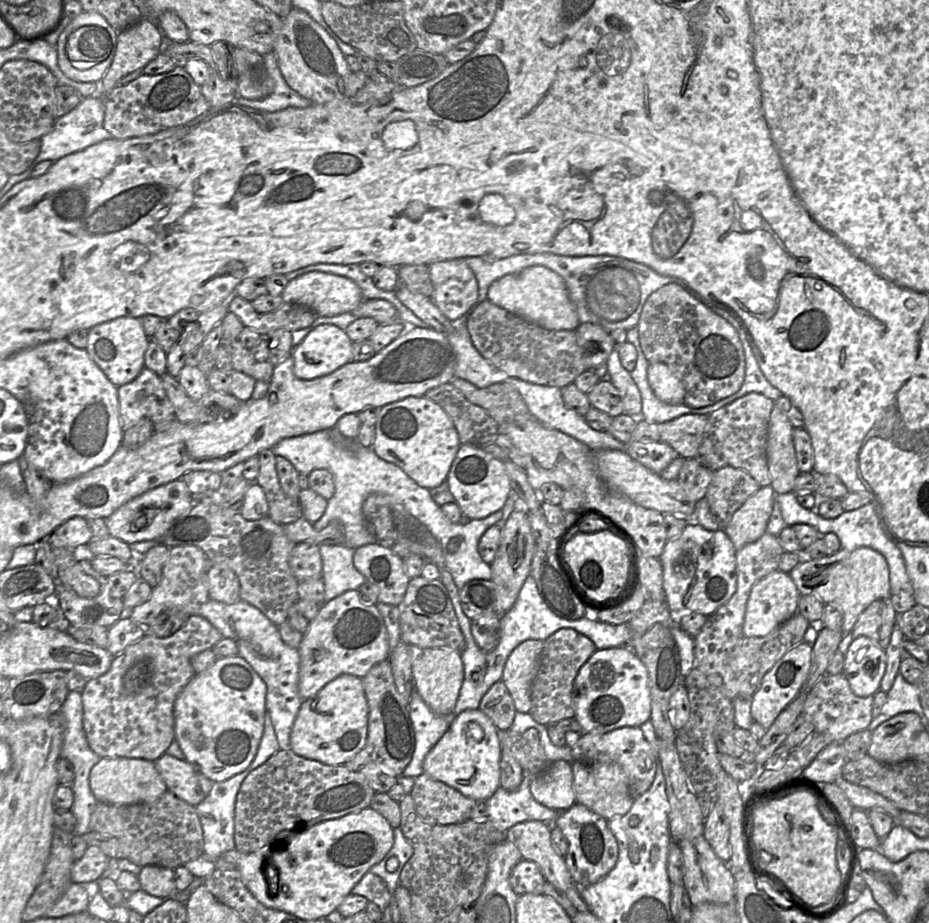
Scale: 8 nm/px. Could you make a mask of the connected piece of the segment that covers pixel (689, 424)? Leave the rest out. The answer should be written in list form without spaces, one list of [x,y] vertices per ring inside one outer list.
[[[686,414],[670,421],[657,423],[660,442],[671,446],[680,457],[695,458],[704,439],[708,416]]]

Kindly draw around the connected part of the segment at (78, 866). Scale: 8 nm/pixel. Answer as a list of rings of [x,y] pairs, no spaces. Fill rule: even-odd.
[[[88,846],[82,858],[71,869],[74,883],[97,882],[109,865],[110,858],[97,846]]]

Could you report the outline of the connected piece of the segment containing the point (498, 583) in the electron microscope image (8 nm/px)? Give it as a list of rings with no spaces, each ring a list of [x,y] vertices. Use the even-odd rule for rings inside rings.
[[[518,507],[512,512],[502,528],[500,546],[491,564],[491,581],[496,591],[496,613],[501,616],[515,604],[519,592],[531,572],[531,562],[536,551],[527,508]]]

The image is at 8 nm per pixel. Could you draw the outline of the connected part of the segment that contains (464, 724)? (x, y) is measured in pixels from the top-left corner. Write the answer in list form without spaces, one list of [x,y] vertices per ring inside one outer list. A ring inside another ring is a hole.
[[[480,709],[465,710],[425,756],[423,770],[463,795],[485,802],[500,787],[500,760],[499,730]]]

